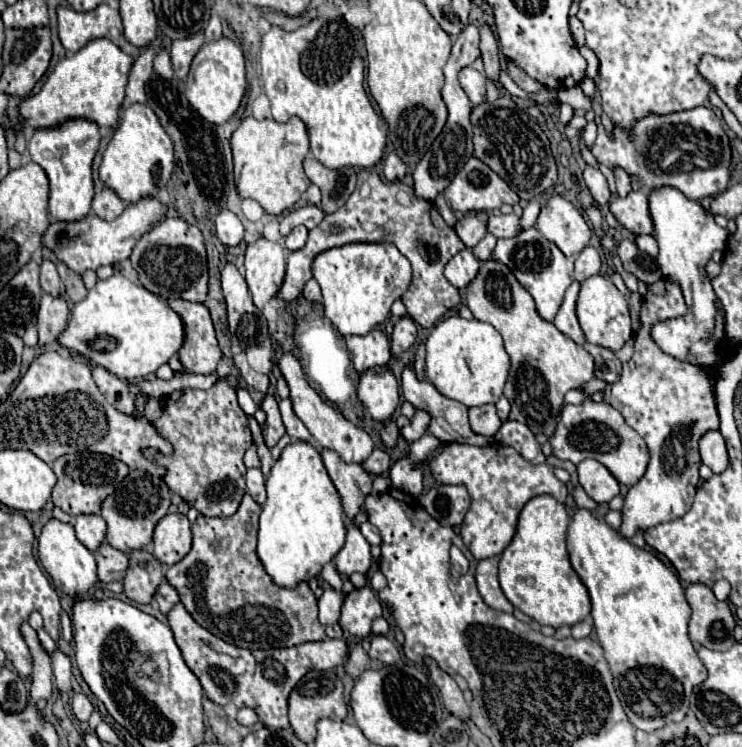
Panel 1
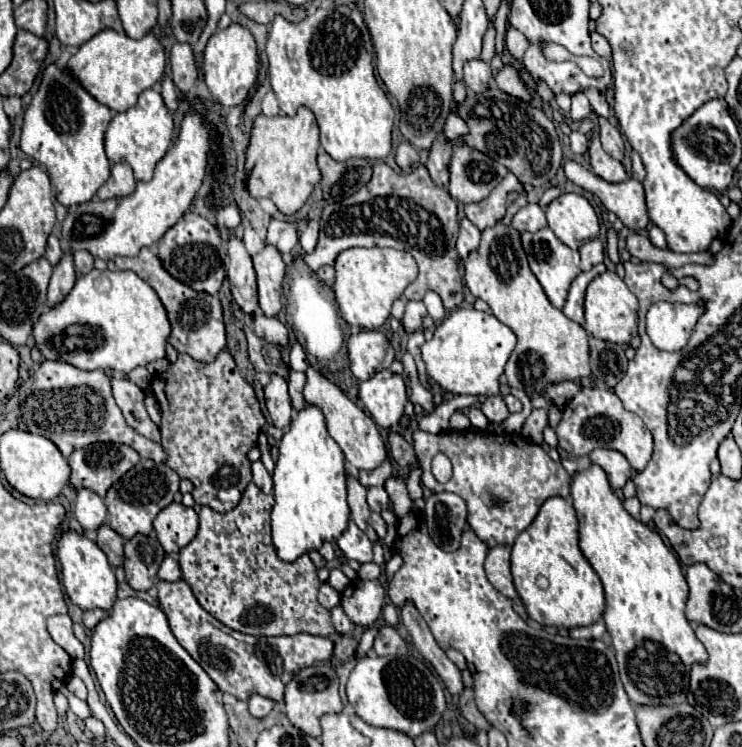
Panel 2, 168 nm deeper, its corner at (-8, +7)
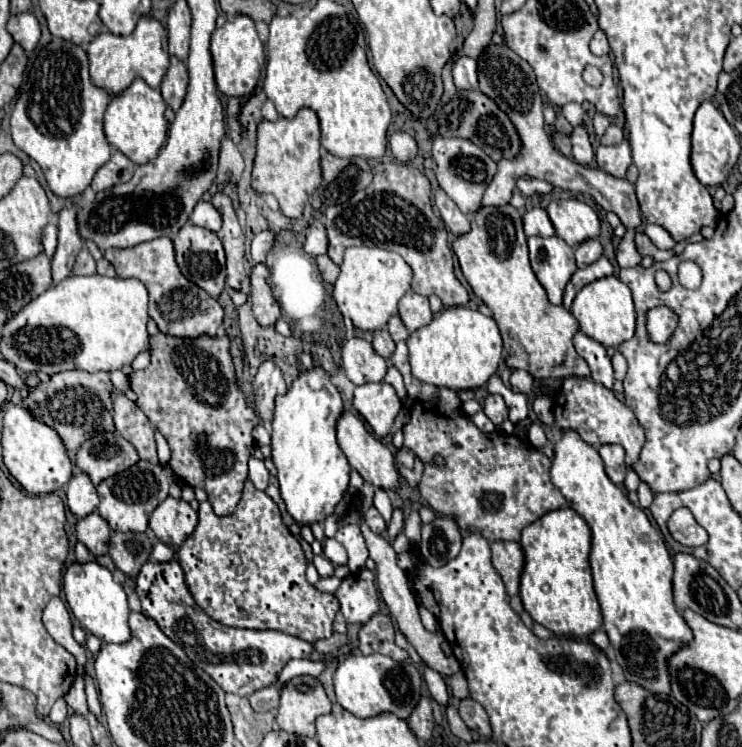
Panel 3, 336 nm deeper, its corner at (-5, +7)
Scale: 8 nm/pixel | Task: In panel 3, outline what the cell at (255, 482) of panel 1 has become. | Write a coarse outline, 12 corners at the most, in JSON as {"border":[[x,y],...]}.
{"border":[[250,459],[248,479],[256,489],[268,487],[270,473],[262,459]]}

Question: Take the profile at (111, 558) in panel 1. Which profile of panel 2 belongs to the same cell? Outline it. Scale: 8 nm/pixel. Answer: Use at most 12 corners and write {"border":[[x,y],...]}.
{"border":[[109,525],[97,531],[97,545],[113,567],[123,567],[123,537]]}

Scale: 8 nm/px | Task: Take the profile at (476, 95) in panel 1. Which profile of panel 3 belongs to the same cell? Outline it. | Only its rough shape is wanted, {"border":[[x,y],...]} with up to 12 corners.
{"border":[[458,57],[452,69],[458,89],[478,89],[476,59]]}

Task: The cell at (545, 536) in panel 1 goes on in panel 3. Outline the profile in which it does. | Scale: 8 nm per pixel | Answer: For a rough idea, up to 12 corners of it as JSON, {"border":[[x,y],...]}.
{"border":[[556,509],[522,531],[520,597],[558,637],[602,627],[588,523]]}

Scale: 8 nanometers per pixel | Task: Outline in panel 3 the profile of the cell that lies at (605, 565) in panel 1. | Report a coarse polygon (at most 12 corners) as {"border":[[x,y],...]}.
{"border":[[564,429],[550,479],[592,529],[604,631],[628,681],[668,693],[692,641],[648,515]]}

